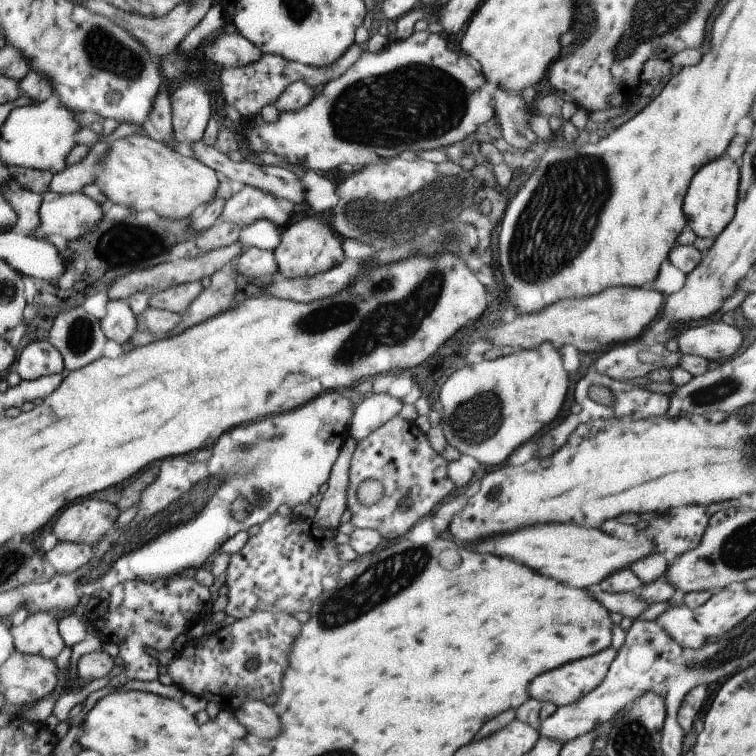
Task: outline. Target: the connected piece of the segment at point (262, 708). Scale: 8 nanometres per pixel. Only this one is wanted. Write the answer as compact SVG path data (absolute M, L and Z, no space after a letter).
M262 701L246 702L234 714L236 714L236 720L250 734L256 734L258 738L274 738L282 730L272 708Z

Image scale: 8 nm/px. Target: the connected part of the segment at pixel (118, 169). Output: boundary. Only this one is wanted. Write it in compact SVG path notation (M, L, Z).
M134 135L110 141L110 150L100 160L94 184L98 188L102 186L102 194L120 206L153 210L158 216L173 221L184 220L199 206L212 202L222 179L216 170L196 157L183 156L162 140Z

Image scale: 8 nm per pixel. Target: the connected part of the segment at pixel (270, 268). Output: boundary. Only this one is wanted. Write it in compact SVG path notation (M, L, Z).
M250 248L241 253L234 262L236 263L235 273L245 276L252 282L262 282L278 271L272 250Z

